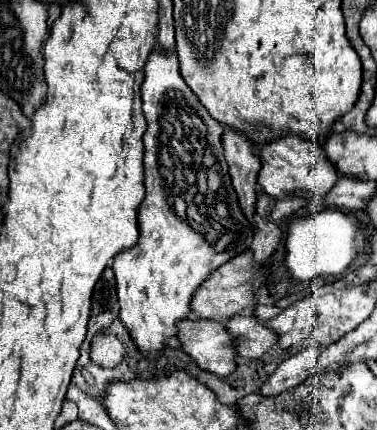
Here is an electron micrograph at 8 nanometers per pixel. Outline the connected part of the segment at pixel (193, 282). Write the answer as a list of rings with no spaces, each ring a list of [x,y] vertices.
[[[155,50],[145,64],[145,80],[141,86],[143,112],[147,130],[143,134],[143,166],[145,166],[145,200],[139,208],[139,242],[131,250],[123,250],[113,258],[113,272],[117,280],[119,318],[129,330],[129,336],[149,360],[163,356],[167,340],[177,336],[177,322],[191,316],[191,300],[199,286],[225,262],[251,248],[253,226],[245,218],[237,192],[231,184],[227,162],[223,158],[221,134],[223,124],[217,122],[199,104],[199,98],[183,82],[179,74],[177,54]]]

